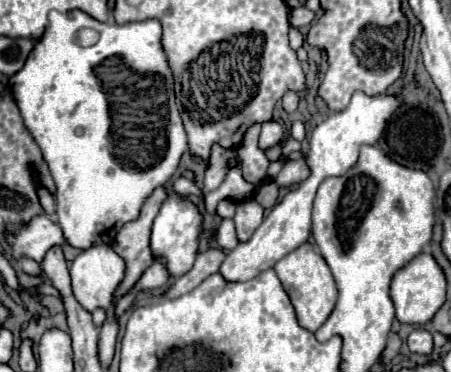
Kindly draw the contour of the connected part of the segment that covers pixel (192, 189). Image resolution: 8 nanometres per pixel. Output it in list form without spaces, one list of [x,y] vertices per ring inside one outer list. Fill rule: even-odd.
[[[183,176],[175,181],[173,189],[176,193],[186,196],[191,194],[200,194],[200,190],[197,186],[191,180]]]

